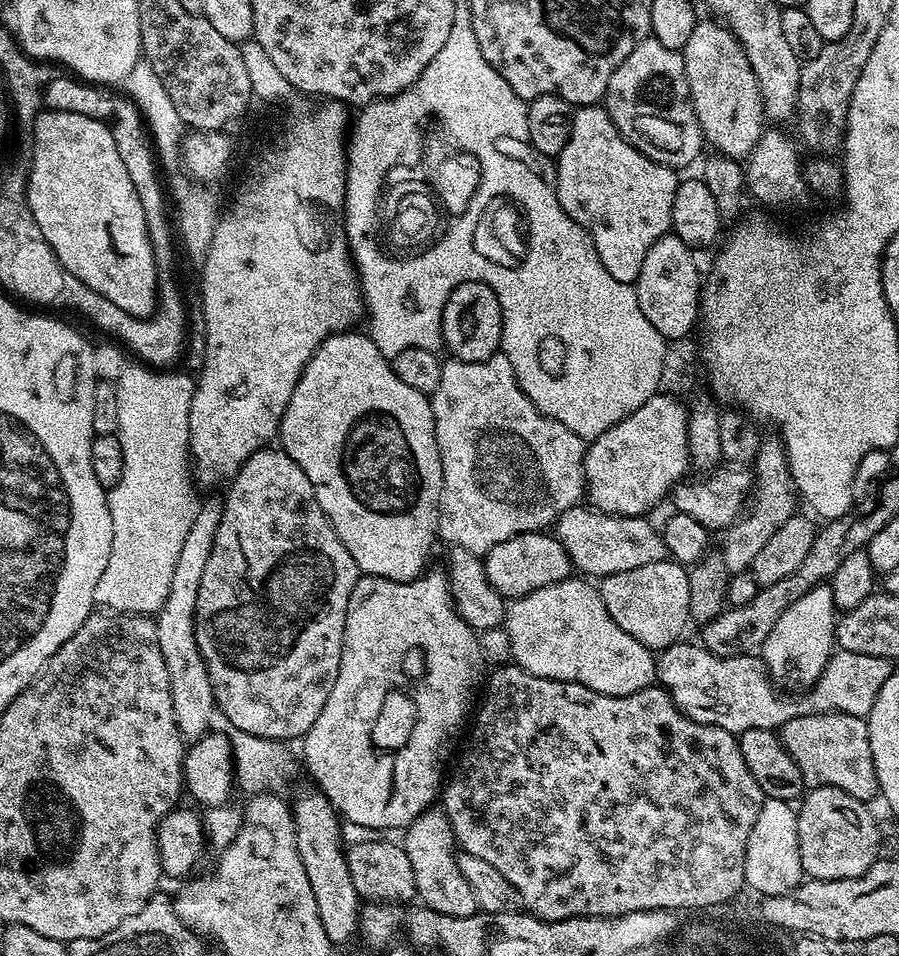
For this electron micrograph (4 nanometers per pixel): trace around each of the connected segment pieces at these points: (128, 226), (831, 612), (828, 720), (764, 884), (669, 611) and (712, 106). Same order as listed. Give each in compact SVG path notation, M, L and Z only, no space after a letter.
M44 110L40 113L34 126L34 160L33 168L30 170L28 182L28 204L33 212L31 222L36 225L36 231L54 250L60 265L67 272L74 274L91 290L102 294L102 297L108 298L114 302L114 306L126 310L126 314L131 316L150 316L156 310L158 299L158 269L150 234L146 228L146 214L144 213L144 197L134 190L134 182L130 182L130 173L126 170L126 165L122 162L122 154L118 154L118 146L114 146L114 134L107 128L101 120L90 118L86 114L74 114L73 112L53 112Z
M821 586L798 598L798 602L794 602L794 606L790 606L790 610L786 610L782 618L778 618L778 622L774 622L774 630L770 630L766 642L758 650L758 655L764 661L768 675L781 689L811 688L822 674L828 659L832 657L837 619L838 609L832 600L832 589Z
M845 712L795 716L785 722L778 735L790 758L798 762L798 770L802 770L802 778L809 789L837 788L865 802L872 802L880 796L880 783L874 766L874 754L870 750L865 717Z
M765 799L756 819L754 830L746 846L744 883L750 889L760 892L761 897L781 896L792 892L805 879L802 862L798 854L797 809L787 800Z
M671 558L650 562L646 566L638 566L638 570L622 570L603 577L598 584L600 597L602 602L606 602L606 610L610 610L610 618L614 618L626 634L638 638L638 642L648 648L663 650L677 643L683 637L680 635L684 627L690 624L688 573L685 565Z
M715 18L707 19L697 19L694 31L691 32L690 39L682 50L694 114L700 123L700 135L706 141L707 147L709 144L719 155L743 161L752 155L754 146L766 131L766 117L758 78L755 77L755 72L751 69L736 35L729 28L725 28L721 21Z

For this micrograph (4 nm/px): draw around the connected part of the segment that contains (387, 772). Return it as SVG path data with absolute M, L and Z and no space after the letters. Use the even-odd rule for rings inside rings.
M425 571L423 576L410 582L394 582L381 576L361 575L360 581L354 586L350 594L350 602L346 606L346 630L344 631L344 645L342 658L338 666L338 678L334 678L334 690L330 690L330 698L326 698L326 706L322 706L322 714L318 714L318 722L310 726L308 735L303 737L304 764L310 775L316 779L315 787L324 793L332 807L347 823L358 826L370 826L387 830L397 828L403 830L413 824L423 812L433 807L432 800L441 795L444 776L444 759L448 751L456 744L456 735L468 716L468 707L472 699L477 699L478 689L485 675L486 661L480 649L480 637L477 629L471 628L460 615L456 613L456 606L452 602L452 594L448 591L448 578L443 571Z

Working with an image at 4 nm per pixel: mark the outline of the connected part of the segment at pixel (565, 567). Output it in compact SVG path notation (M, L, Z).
M547 531L527 532L506 538L506 542L495 544L482 559L490 586L494 586L496 593L505 598L525 596L534 590L542 590L542 586L569 579L574 572L566 550L562 550L562 542L558 542L555 535Z

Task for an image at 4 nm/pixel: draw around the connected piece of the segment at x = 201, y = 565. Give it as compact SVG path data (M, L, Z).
M219 495L201 503L194 523L186 534L186 542L182 542L178 566L174 566L174 578L170 582L170 594L166 594L166 602L155 617L158 646L162 646L162 658L166 658L166 670L170 673L170 698L174 698L174 718L178 722L180 735L188 742L199 740L209 731L216 708L208 667L198 650L196 607L198 586L202 586L202 574L206 571L210 550L214 550L214 534L218 534L218 522L222 522L223 513L224 502Z

